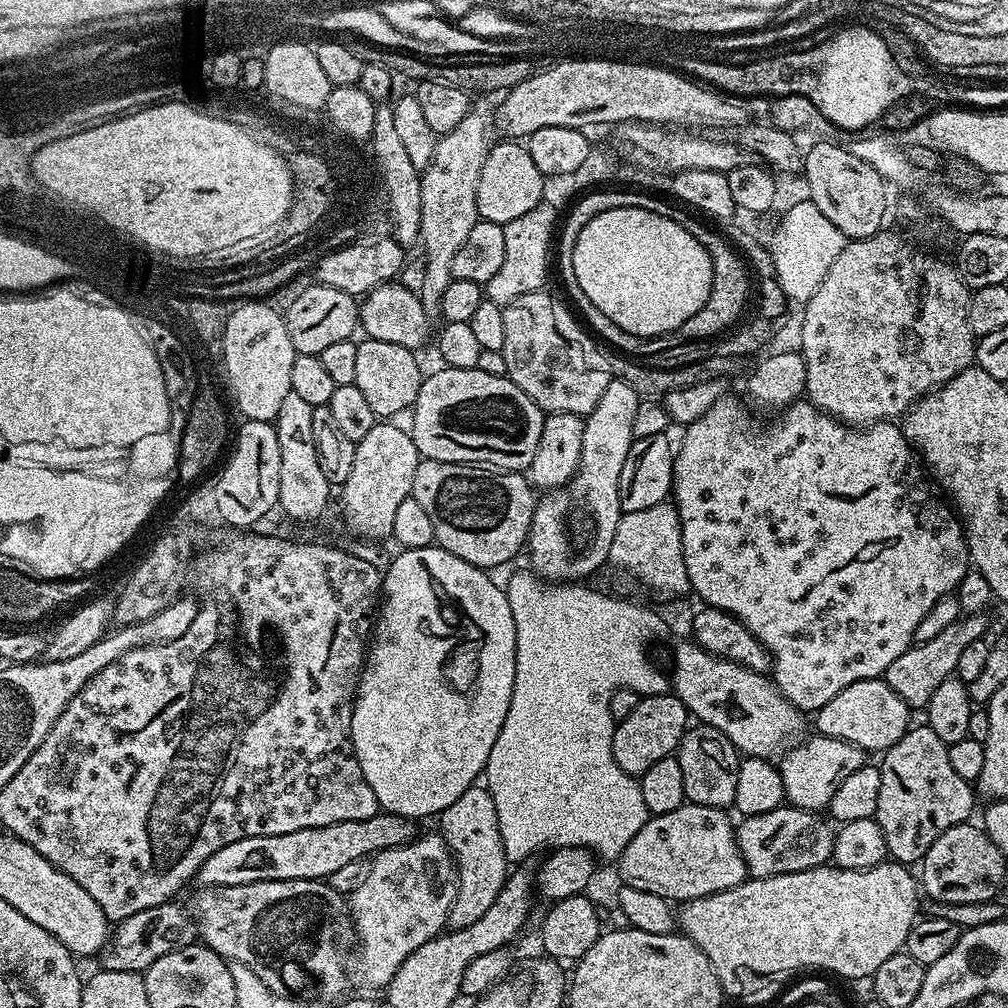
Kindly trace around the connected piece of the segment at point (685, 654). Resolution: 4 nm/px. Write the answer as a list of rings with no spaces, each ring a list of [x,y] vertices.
[[[688,638],[677,646],[672,660],[671,691],[699,723],[714,726],[714,730],[722,730],[722,734],[730,738],[737,753],[748,758],[771,761],[783,756],[792,745],[800,743],[805,735],[805,717],[800,709],[795,708],[781,694],[775,680],[765,673],[718,658]]]

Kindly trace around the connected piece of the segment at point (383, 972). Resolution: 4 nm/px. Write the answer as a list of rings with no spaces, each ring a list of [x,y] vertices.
[[[432,830],[429,836],[424,834],[417,835],[416,839],[410,841],[409,844],[402,846],[394,846],[393,848],[383,848],[380,852],[375,853],[371,857],[368,864],[368,873],[366,880],[358,886],[358,890],[354,890],[350,894],[350,924],[356,927],[356,940],[360,945],[356,948],[356,961],[353,962],[352,968],[356,971],[356,980],[360,984],[365,984],[368,988],[387,989],[388,983],[394,978],[394,974],[398,974],[398,970],[402,966],[402,962],[412,960],[414,950],[418,950],[418,946],[422,946],[426,942],[430,942],[435,936],[445,931],[448,924],[448,915],[452,909],[452,903],[456,897],[456,861],[452,858],[452,851],[448,849],[448,842],[440,835],[439,831]]]

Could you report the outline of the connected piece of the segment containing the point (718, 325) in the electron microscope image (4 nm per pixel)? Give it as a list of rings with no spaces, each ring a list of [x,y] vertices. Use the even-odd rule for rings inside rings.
[[[692,216],[683,217],[682,223],[686,230],[690,230],[690,234],[694,234],[694,238],[698,238],[698,242],[702,242],[702,246],[710,254],[712,285],[710,286],[710,298],[706,298],[702,310],[698,310],[694,318],[690,318],[681,326],[678,336],[680,340],[708,340],[718,335],[719,332],[726,331],[732,323],[735,325],[741,319],[739,316],[743,314],[744,307],[748,304],[748,292],[750,296],[750,269],[742,259],[741,253],[729,241],[728,245],[714,229],[707,228],[703,224],[705,223],[703,219]]]

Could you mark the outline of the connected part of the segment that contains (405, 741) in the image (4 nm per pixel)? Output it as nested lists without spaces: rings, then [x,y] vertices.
[[[433,546],[431,548],[406,548],[397,551],[392,565],[382,572],[382,603],[374,620],[374,631],[370,636],[370,647],[366,652],[364,669],[360,672],[360,685],[356,687],[356,698],[352,702],[352,721],[350,734],[354,754],[358,758],[358,766],[362,766],[362,774],[374,790],[374,798],[378,798],[381,809],[394,816],[439,817],[440,813],[459,798],[466,789],[473,787],[476,780],[481,779],[487,769],[490,750],[494,750],[494,742],[502,730],[502,722],[506,722],[506,710],[510,710],[510,694],[514,690],[514,670],[516,669],[516,627],[514,614],[510,610],[508,593],[491,580],[489,573],[483,568],[476,568],[470,562],[462,562],[446,549]]]

